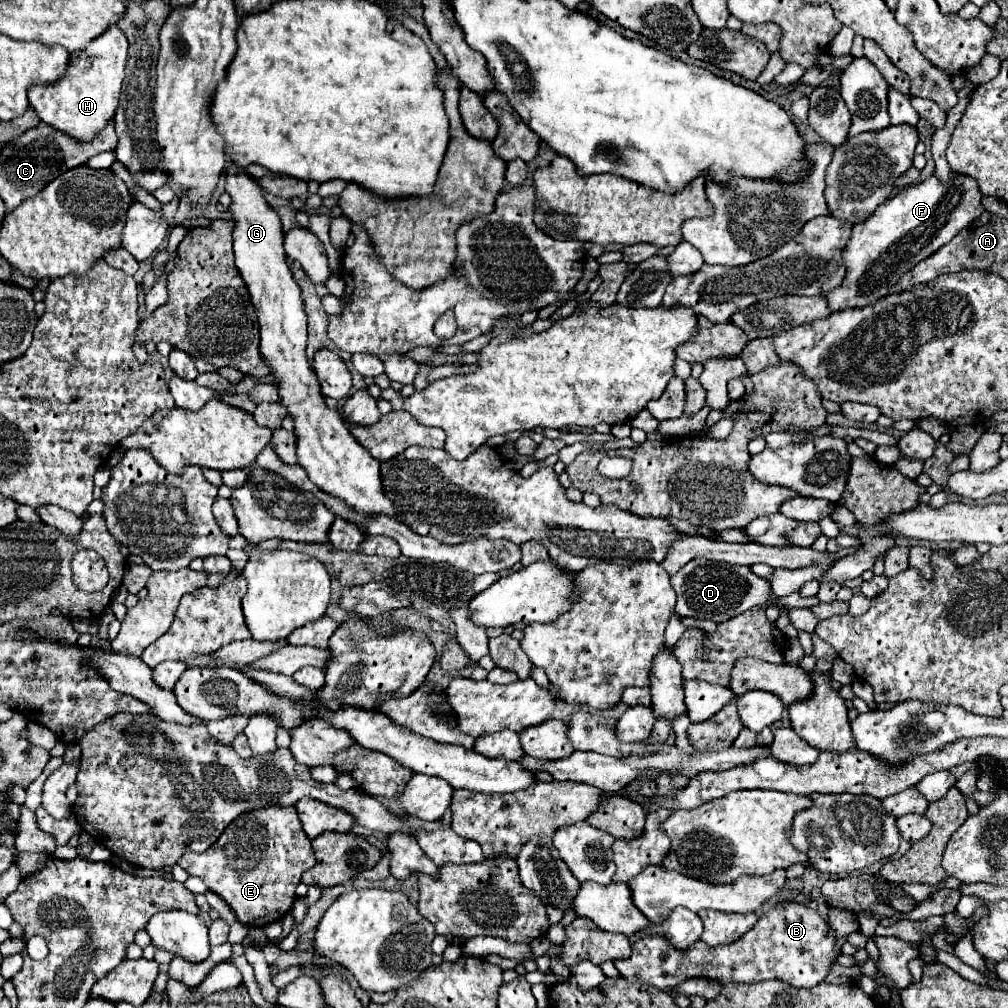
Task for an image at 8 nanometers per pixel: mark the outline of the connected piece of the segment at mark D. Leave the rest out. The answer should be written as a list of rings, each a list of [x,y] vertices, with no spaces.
[[[697,558],[697,560],[687,562],[677,574],[671,576],[671,586],[677,594],[675,612],[679,616],[725,622],[751,608],[767,610],[769,606],[777,606],[779,612],[785,612],[789,616],[791,624],[797,630],[805,630],[811,634],[819,622],[817,616],[809,608],[789,608],[785,604],[779,604],[777,596],[771,590],[771,584],[765,578],[755,576],[747,566],[735,566],[727,562],[711,562],[705,558]]]

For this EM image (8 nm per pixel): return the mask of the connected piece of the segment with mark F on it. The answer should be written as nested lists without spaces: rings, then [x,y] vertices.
[[[955,174],[951,182],[943,184],[931,176],[925,182],[903,188],[887,200],[877,214],[853,226],[851,238],[843,250],[845,280],[839,288],[825,294],[831,312],[861,308],[887,296],[907,270],[953,240],[959,230],[969,226],[981,214],[981,210],[977,182],[965,174]]]

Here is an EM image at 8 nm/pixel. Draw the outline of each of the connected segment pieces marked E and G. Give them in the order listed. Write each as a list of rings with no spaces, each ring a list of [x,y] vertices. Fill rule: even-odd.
[[[263,806],[251,812],[243,812],[239,818],[235,818],[217,838],[217,842],[203,854],[185,852],[177,864],[181,864],[181,868],[185,868],[191,876],[199,876],[211,892],[219,894],[231,906],[241,924],[267,926],[291,910],[295,902],[295,888],[301,882],[301,874],[315,864],[315,854],[311,840],[301,828],[295,806]]]
[[[235,166],[227,168],[225,190],[233,198],[229,210],[233,212],[235,232],[235,266],[239,268],[249,294],[255,306],[259,326],[261,326],[261,354],[271,366],[275,384],[279,386],[281,402],[287,406],[287,412],[295,418],[297,434],[297,458],[305,468],[309,478],[327,494],[343,498],[361,514],[387,514],[395,516],[393,504],[385,500],[379,480],[379,462],[357,444],[351,436],[343,418],[337,410],[329,410],[323,402],[317,376],[311,370],[305,346],[307,346],[307,316],[301,298],[301,290],[291,276],[291,270],[285,262],[283,250],[283,230],[275,210],[265,202],[257,182]]]

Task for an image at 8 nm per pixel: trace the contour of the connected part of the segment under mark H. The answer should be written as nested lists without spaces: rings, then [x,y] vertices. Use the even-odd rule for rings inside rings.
[[[113,24],[81,52],[69,54],[67,74],[53,84],[33,84],[29,88],[29,104],[41,122],[73,136],[75,140],[91,140],[115,116],[121,82],[125,78],[129,40],[125,32]]]

